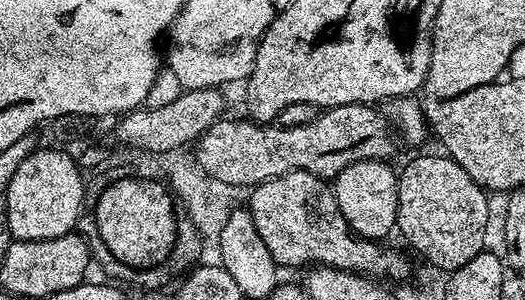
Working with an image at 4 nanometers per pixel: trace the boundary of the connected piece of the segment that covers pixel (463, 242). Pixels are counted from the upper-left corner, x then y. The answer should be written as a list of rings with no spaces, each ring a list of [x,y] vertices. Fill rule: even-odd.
[[[423,154],[398,171],[395,224],[398,233],[403,233],[404,240],[429,265],[450,272],[484,253],[483,241],[487,238],[487,217],[491,210],[487,207],[488,191],[478,186],[461,164],[439,154]]]

